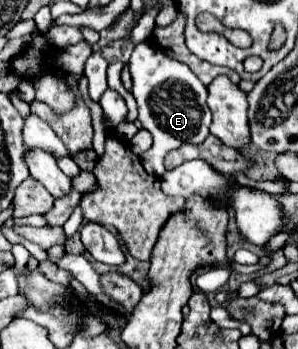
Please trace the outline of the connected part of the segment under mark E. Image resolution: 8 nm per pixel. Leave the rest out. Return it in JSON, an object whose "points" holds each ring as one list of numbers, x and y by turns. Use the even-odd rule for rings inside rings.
{"points":[[141,42,135,46,129,58,129,72,133,78,131,94,139,108,139,122,153,136,153,146,147,150,141,160,143,168,161,178,165,174,163,158,169,150,179,148,181,144,201,144,209,136,211,112,207,108,207,88,203,82,187,68,183,62,177,62,165,56,157,46]]}

